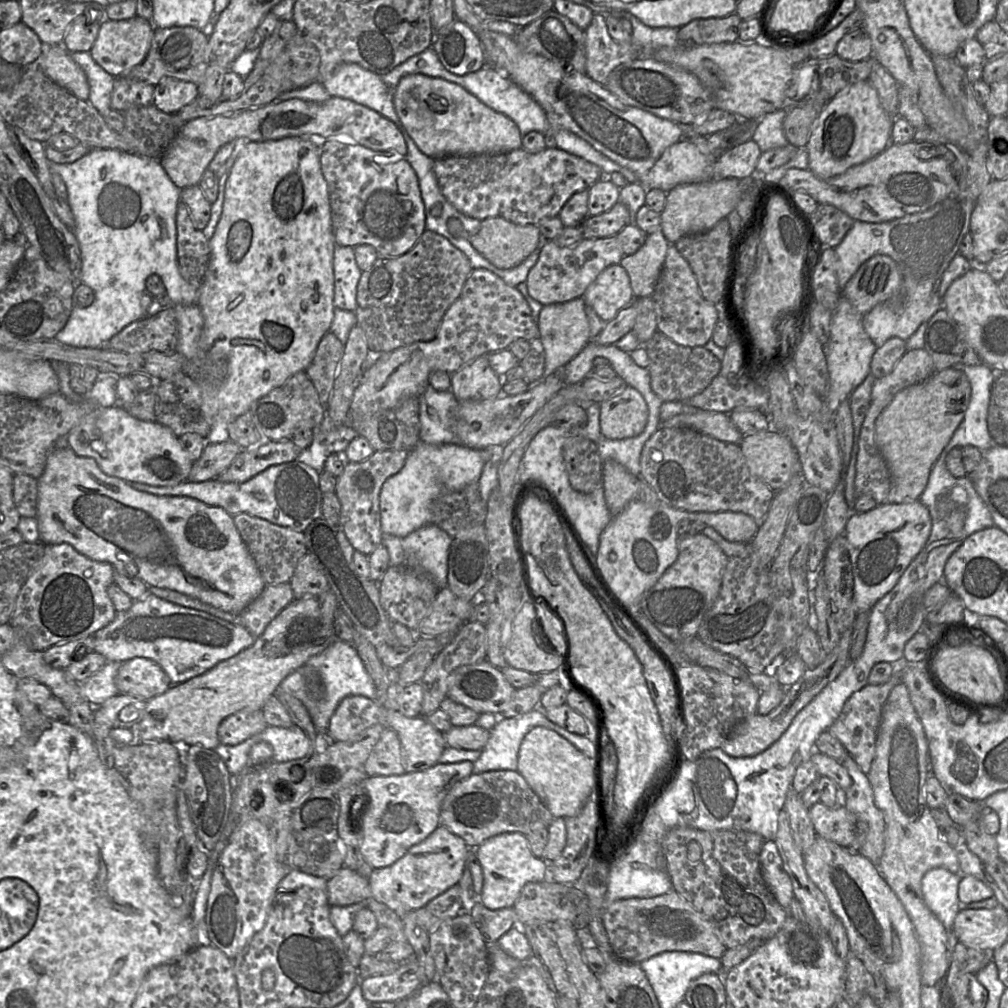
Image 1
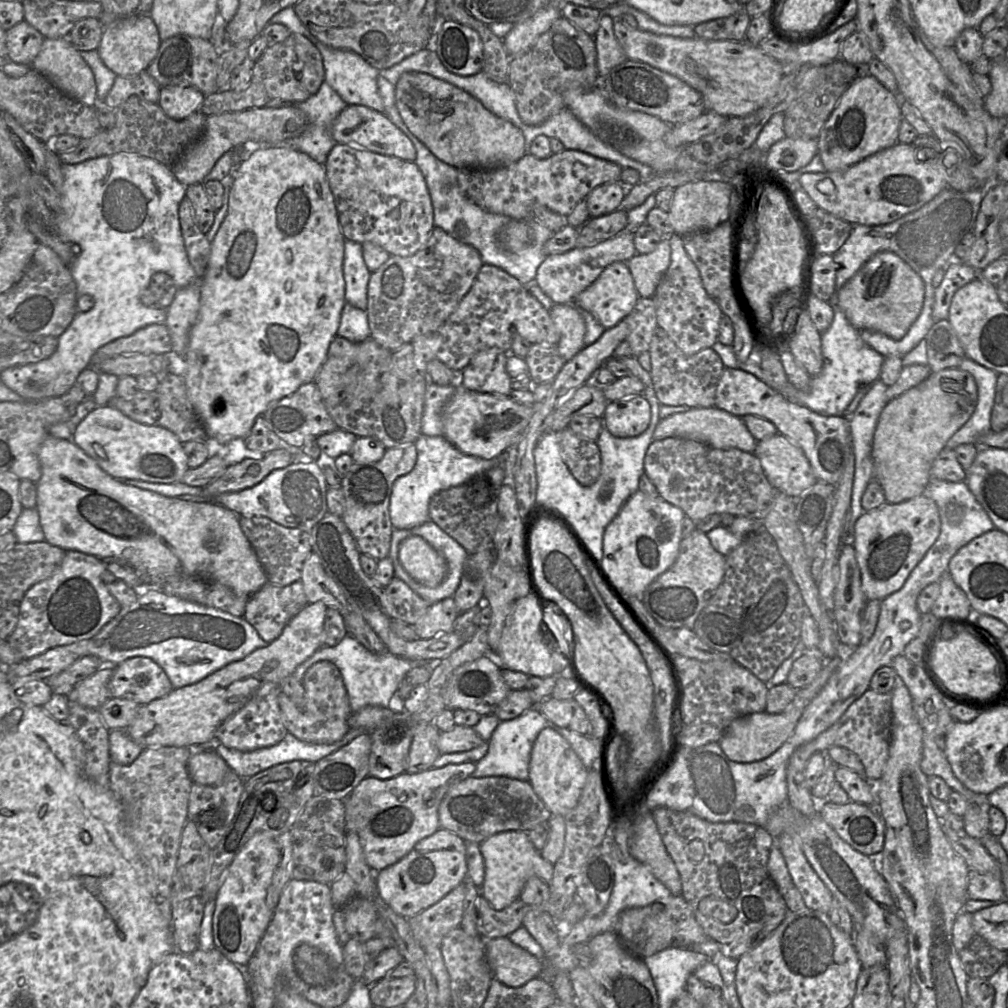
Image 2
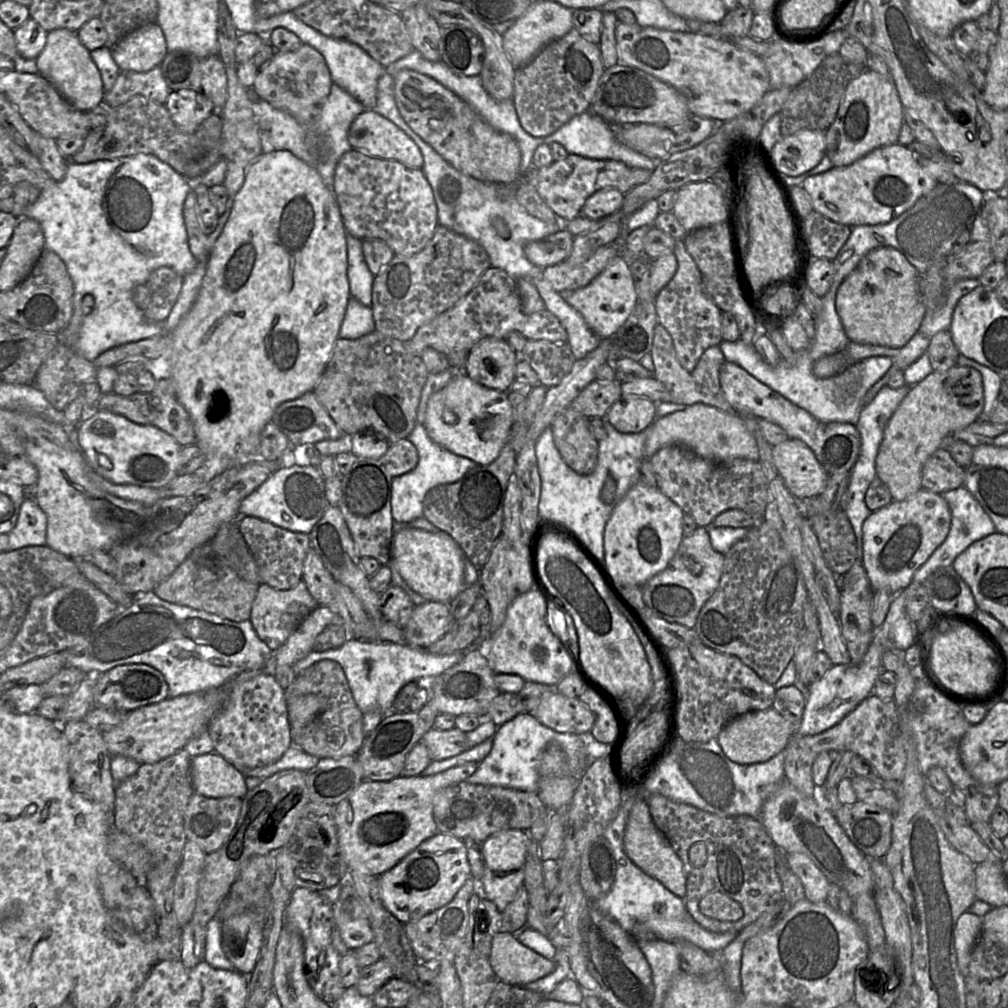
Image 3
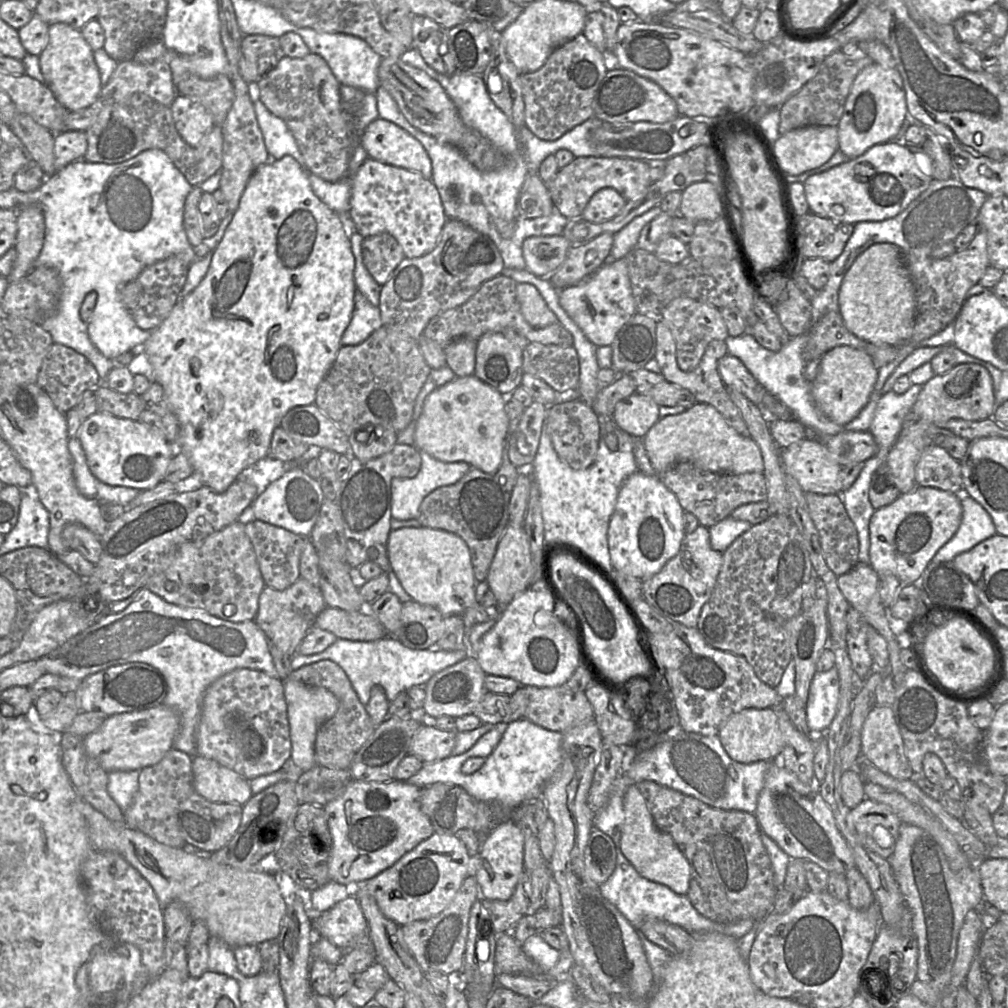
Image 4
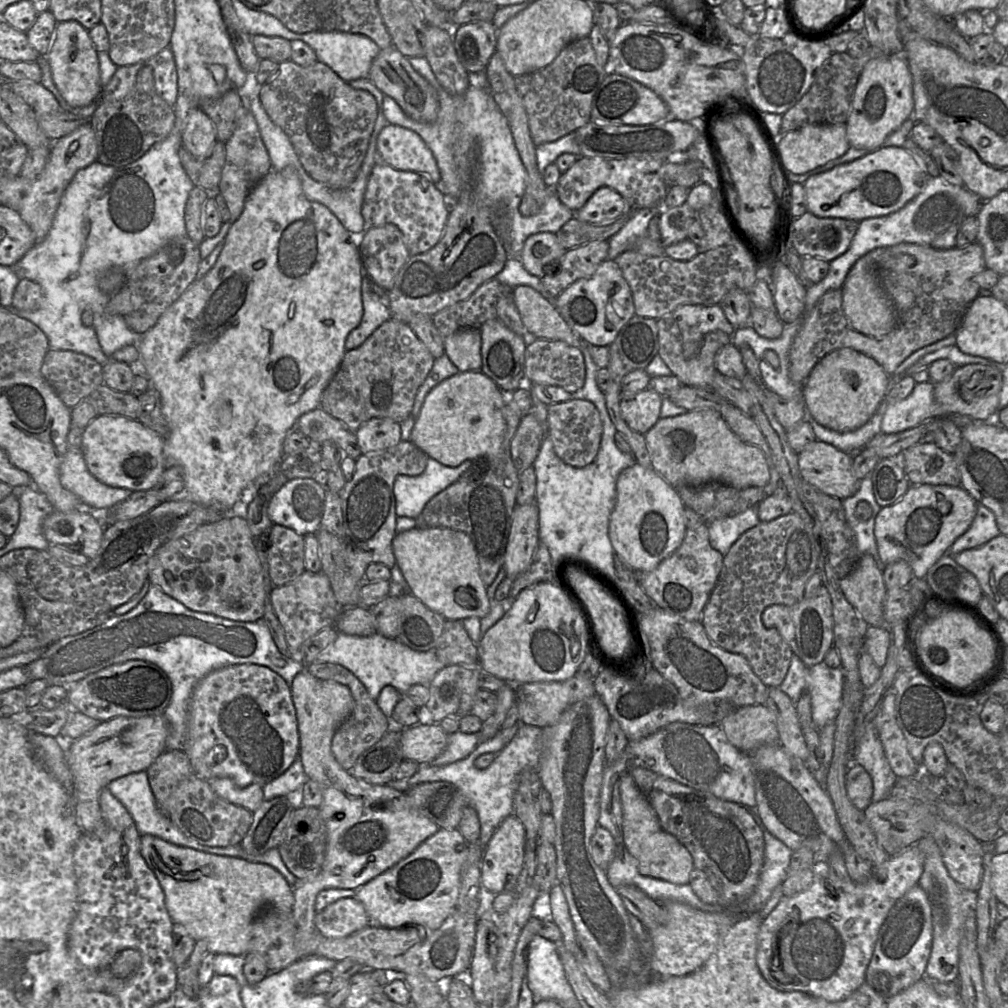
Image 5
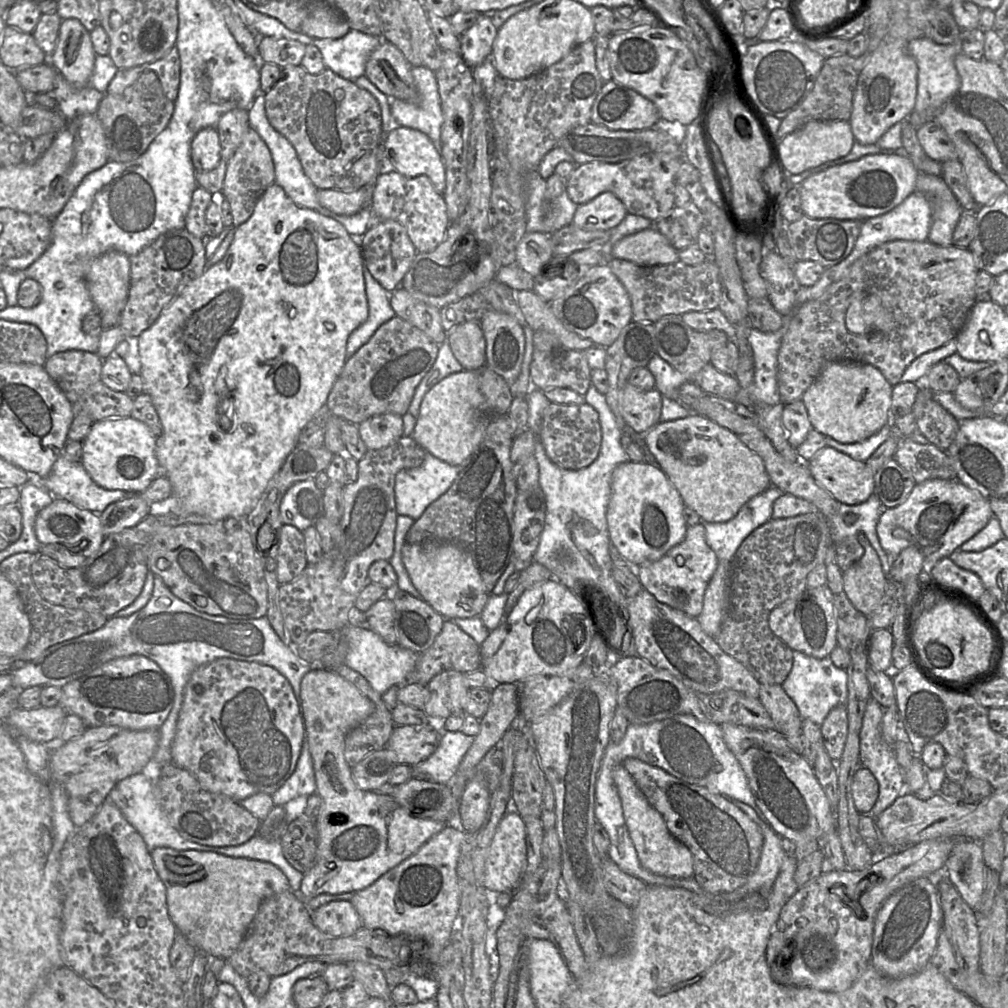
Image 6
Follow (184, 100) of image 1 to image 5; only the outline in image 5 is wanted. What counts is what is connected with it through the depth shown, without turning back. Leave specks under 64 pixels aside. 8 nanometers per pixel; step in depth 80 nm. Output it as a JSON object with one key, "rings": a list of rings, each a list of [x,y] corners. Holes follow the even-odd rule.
{"rings":[[[200,107],[192,109],[182,133],[183,146],[195,157],[205,159],[211,155],[217,141],[210,117]]]}

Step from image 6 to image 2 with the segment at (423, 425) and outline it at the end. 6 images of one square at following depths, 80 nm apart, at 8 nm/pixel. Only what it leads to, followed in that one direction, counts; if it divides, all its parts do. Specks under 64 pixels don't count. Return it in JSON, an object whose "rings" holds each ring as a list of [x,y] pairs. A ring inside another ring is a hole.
{"rings":[[[457,386],[442,411],[443,436],[465,454],[483,459],[497,458],[521,438],[534,414],[534,406],[520,404],[508,395]]]}

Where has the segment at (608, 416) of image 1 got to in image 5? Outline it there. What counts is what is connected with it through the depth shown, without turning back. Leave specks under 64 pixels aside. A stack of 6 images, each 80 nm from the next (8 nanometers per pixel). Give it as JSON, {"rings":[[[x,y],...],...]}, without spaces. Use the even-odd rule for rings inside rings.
{"rings":[[[651,388],[621,394],[620,412],[633,431],[646,434],[660,419],[663,396]]]}

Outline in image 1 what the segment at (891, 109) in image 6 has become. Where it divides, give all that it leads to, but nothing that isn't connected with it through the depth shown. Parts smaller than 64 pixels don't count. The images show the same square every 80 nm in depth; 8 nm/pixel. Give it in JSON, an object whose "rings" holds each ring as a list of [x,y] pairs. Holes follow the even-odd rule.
{"rings":[[[868,80],[851,85],[833,98],[813,123],[805,146],[808,170],[828,179],[876,157],[891,143],[892,125],[893,117],[884,110],[877,90]]]}

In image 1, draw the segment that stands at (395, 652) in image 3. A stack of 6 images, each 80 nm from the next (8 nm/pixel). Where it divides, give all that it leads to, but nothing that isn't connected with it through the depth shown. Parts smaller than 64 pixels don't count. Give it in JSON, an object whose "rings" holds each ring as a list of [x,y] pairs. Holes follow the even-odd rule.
{"rings":[[[336,639],[321,653],[312,656],[307,662],[286,677],[280,684],[281,692],[287,693],[302,702],[307,709],[318,733],[327,733],[330,718],[338,704],[347,696],[360,695],[376,700],[375,685],[367,673],[357,650],[349,643]],[[317,674],[323,686],[321,697],[314,697],[309,690],[308,680]]]}

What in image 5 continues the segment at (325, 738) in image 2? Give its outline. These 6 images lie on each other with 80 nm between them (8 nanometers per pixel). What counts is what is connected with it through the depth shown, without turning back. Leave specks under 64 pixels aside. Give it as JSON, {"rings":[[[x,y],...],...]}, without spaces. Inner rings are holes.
{"rings":[[[312,663],[305,669],[310,675],[321,680],[331,680],[349,688],[354,700],[354,708],[349,717],[336,730],[331,744],[332,753],[346,770],[351,771],[358,758],[371,746],[377,743],[393,726],[390,718],[378,707],[376,700],[372,699],[362,682],[345,667],[334,663]]]}

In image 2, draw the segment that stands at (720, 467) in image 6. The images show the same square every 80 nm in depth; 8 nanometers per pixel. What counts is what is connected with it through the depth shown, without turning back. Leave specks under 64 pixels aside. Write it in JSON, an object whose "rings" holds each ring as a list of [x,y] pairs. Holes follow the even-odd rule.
{"rings":[[[715,406],[691,408],[687,412],[675,413],[660,419],[654,430],[653,440],[662,440],[669,437],[687,438],[717,449],[736,448],[747,453],[754,453],[758,442],[749,432],[741,417],[732,415]]]}

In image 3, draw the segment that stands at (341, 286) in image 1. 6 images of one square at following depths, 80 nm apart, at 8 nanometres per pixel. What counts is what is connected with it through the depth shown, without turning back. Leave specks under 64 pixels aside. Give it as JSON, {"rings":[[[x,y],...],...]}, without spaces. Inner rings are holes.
{"rings":[[[346,235],[347,277],[350,295],[363,305],[371,307],[374,275],[369,270],[362,252],[362,240]]]}

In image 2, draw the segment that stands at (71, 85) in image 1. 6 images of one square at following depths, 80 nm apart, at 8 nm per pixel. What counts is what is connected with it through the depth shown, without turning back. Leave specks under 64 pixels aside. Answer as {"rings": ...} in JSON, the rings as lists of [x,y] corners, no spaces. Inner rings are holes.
{"rings":[[[68,38],[44,39],[39,54],[31,64],[32,68],[47,77],[59,90],[89,107],[97,107],[96,82],[89,65],[81,52]]]}

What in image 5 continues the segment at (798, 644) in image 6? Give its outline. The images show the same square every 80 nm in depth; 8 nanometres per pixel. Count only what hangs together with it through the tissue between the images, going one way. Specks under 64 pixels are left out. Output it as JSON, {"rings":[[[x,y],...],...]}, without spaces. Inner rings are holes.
{"rings":[[[822,584],[808,598],[797,604],[771,605],[762,613],[766,628],[774,628],[791,648],[794,655],[808,667],[823,662],[826,653],[833,647],[833,613],[832,602],[827,588]]]}

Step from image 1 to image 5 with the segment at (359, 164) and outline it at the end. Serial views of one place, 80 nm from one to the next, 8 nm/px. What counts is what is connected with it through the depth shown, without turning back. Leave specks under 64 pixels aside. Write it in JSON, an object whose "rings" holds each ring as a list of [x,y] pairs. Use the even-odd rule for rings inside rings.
{"rings":[[[378,161],[369,176],[361,213],[367,227],[394,224],[402,232],[411,255],[425,253],[441,239],[452,202],[440,186],[427,176],[410,171],[397,170]]]}

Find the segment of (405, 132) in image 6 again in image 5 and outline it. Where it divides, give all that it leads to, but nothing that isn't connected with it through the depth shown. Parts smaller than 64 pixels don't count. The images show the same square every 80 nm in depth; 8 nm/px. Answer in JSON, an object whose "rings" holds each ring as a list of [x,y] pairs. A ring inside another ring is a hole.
{"rings":[[[388,123],[377,138],[377,152],[381,162],[397,170],[417,172],[439,185],[441,181],[437,161],[414,131]]]}

